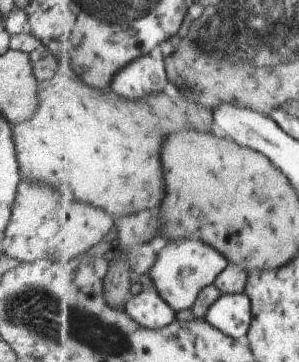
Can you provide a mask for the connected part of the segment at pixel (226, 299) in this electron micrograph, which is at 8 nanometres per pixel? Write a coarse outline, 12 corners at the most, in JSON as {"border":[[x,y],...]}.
{"border":[[223,294],[206,319],[223,333],[250,334],[252,297]]}

